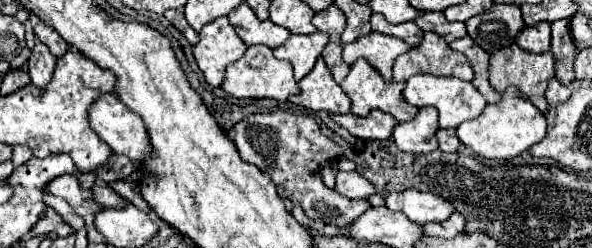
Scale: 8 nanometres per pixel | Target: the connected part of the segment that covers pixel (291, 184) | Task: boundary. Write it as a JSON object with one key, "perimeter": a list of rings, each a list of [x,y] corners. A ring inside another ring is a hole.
{"perimeter":[[[285,111],[253,113],[235,123],[233,133],[233,141],[241,157],[255,165],[259,171],[267,173],[275,181],[279,197],[299,205],[309,219],[343,227],[343,223],[351,223],[355,215],[361,215],[367,211],[367,207],[371,207],[365,199],[347,199],[335,189],[325,187],[321,179],[321,163],[341,157],[341,147],[321,133],[313,117],[291,115]]]}

